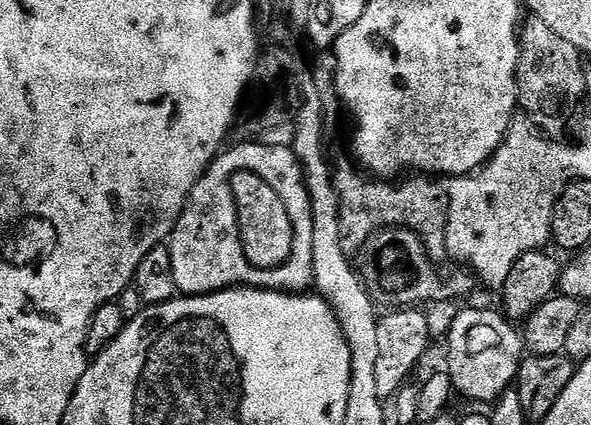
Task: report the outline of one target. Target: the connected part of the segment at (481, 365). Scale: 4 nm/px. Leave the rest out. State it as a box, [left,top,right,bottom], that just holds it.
[447,308,527,406]

